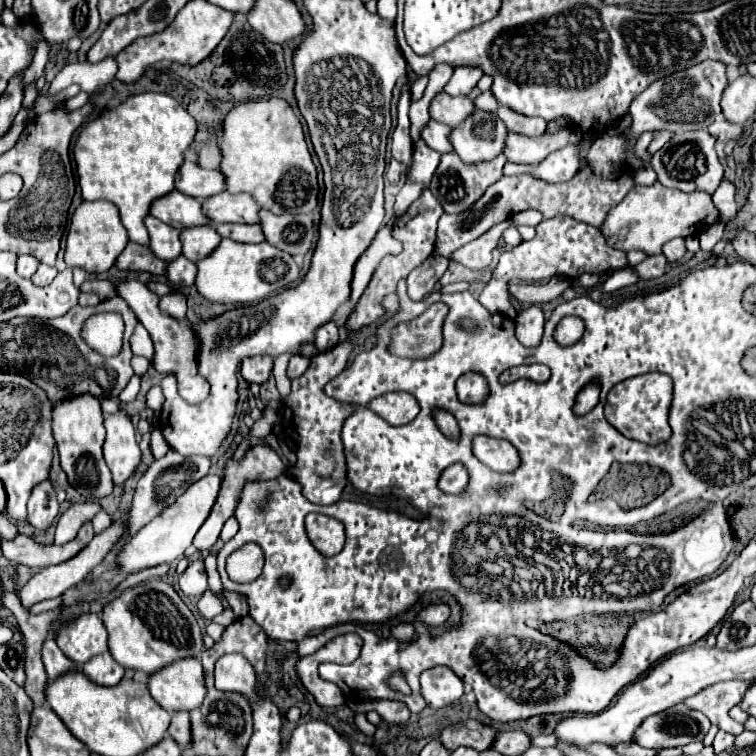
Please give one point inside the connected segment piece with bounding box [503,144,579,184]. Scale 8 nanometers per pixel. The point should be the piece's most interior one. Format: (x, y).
(561, 166)

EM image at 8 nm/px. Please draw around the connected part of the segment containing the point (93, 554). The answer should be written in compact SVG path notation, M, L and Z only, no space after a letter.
M125 514L123 518L119 518L117 522L113 522L105 532L97 534L97 536L87 544L87 548L83 548L75 558L71 558L71 560L67 560L67 562L63 562L63 564L45 568L45 570L41 570L39 574L35 574L35 576L21 588L21 594L19 594L21 604L23 604L25 608L31 608L33 604L37 604L37 602L41 602L41 600L61 596L67 588L79 584L79 582L87 576L87 572L89 572L95 564L99 564L99 562L105 558L105 554L107 554L109 550L115 548L115 544L119 542L119 538L123 538L121 534L123 534L123 528L125 528L125 518L127 518L127 514Z

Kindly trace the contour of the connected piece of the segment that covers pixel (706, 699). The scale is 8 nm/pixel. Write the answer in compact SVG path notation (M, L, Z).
M729 680L729 682L719 682L715 686L703 688L699 694L689 696L685 700L687 708L703 712L719 730L725 730L729 734L741 734L743 726L737 722L731 722L729 718L729 708L739 704L743 700L745 690L749 688L751 682L743 680Z

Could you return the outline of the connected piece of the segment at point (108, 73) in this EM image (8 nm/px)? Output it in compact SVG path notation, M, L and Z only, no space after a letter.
M105 58L97 63L65 64L63 70L53 78L45 96L51 98L71 84L79 84L81 90L85 90L87 94L99 94L107 84L111 84L115 80L115 72L117 72L115 58Z

